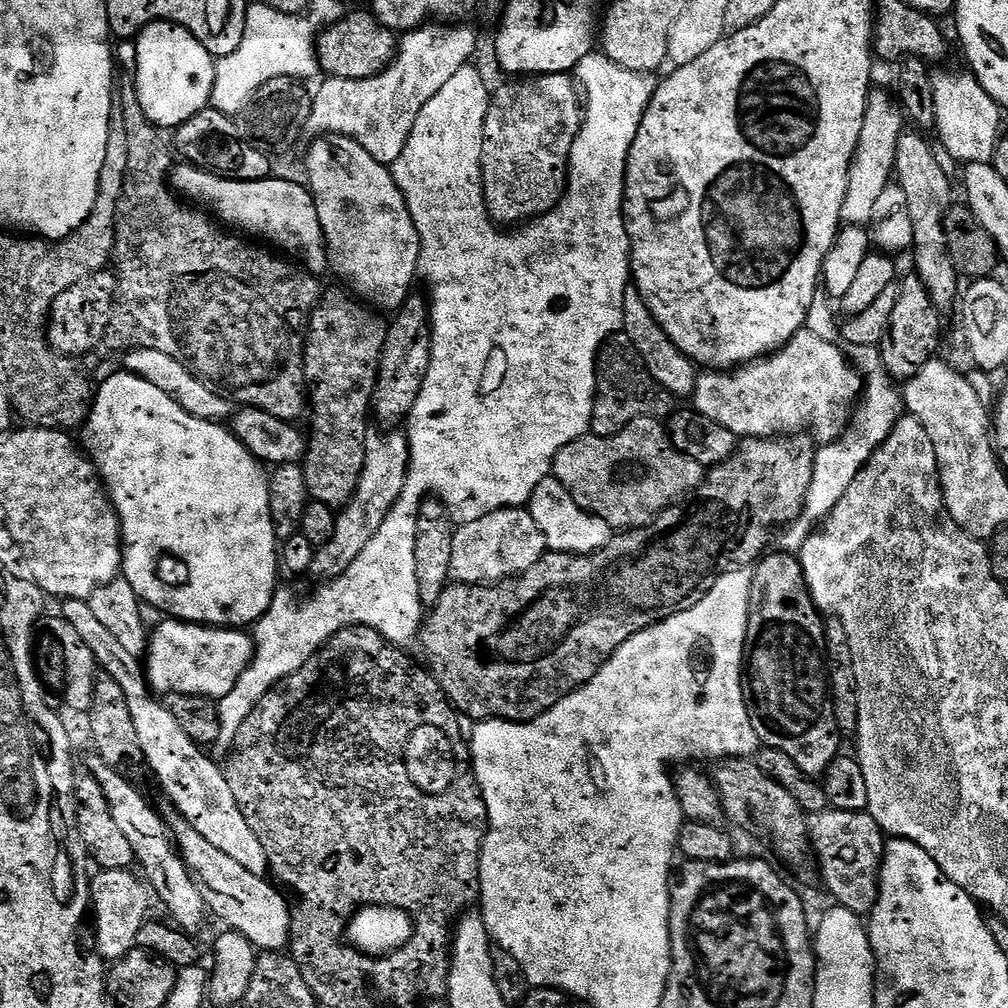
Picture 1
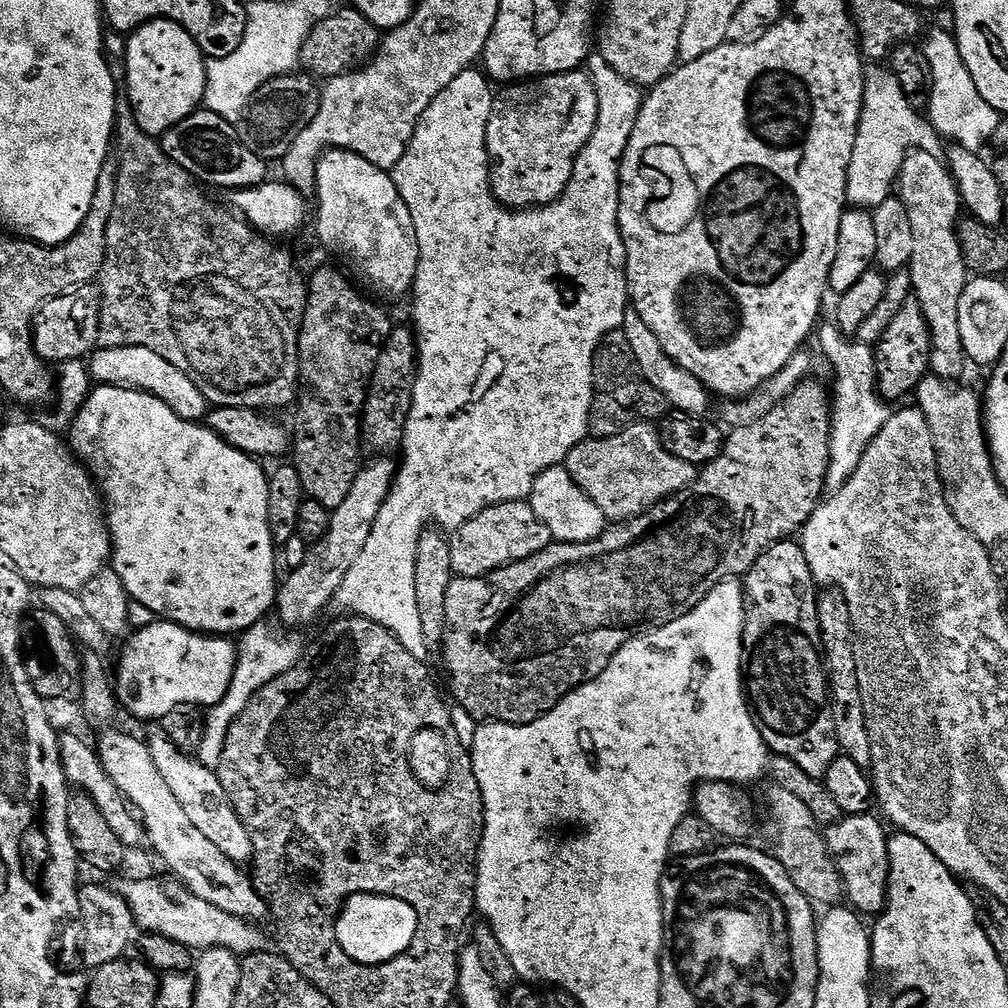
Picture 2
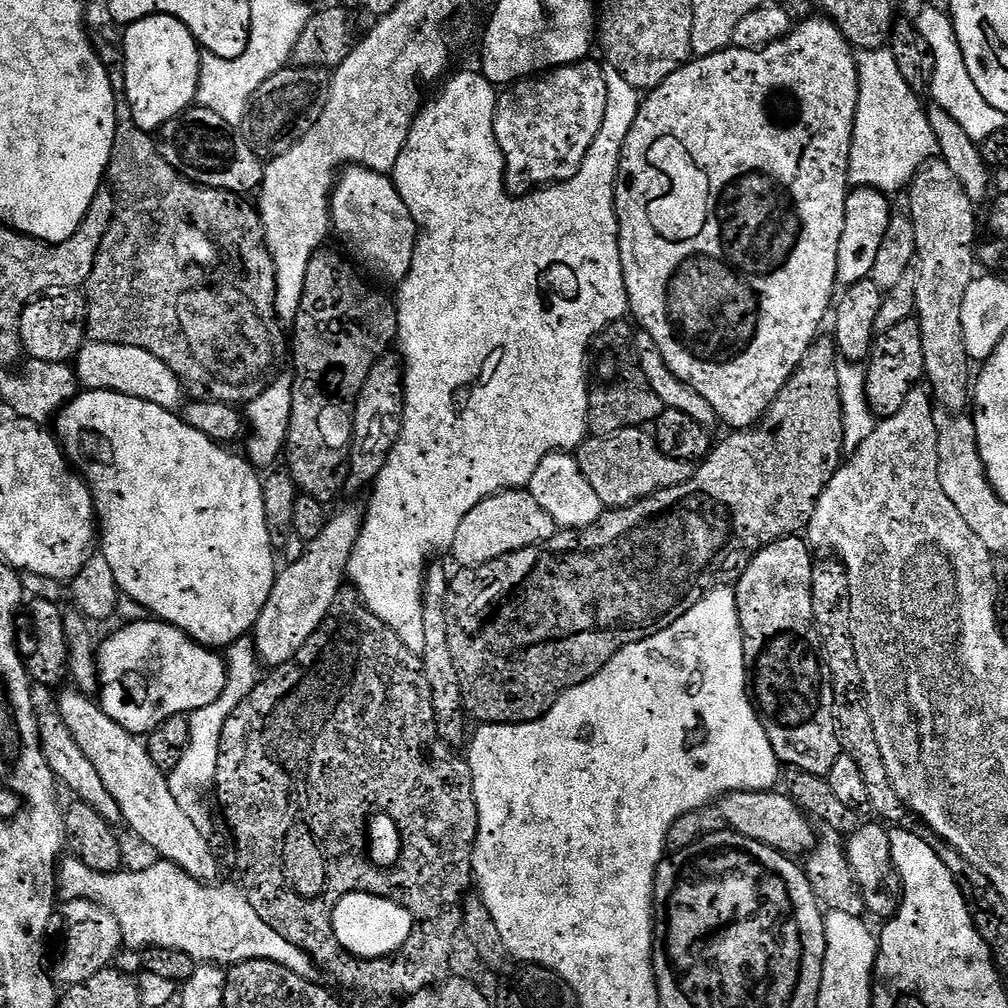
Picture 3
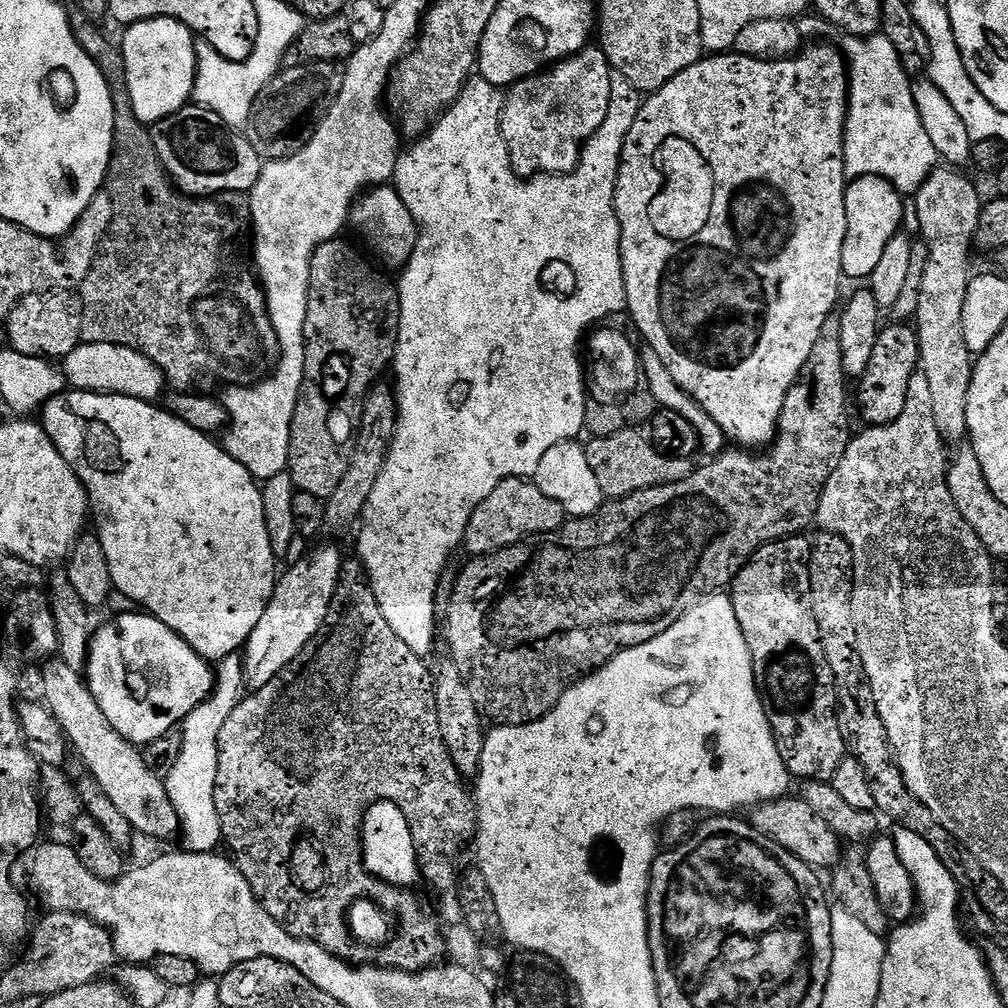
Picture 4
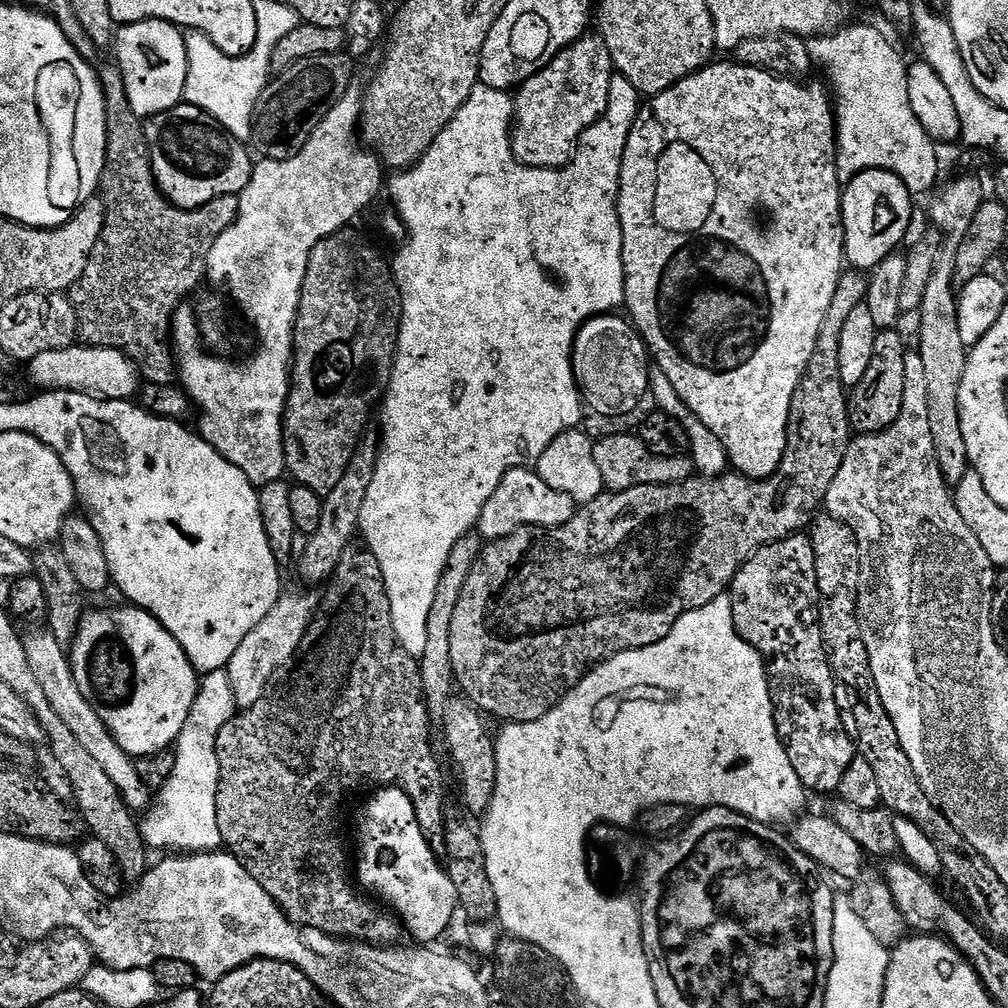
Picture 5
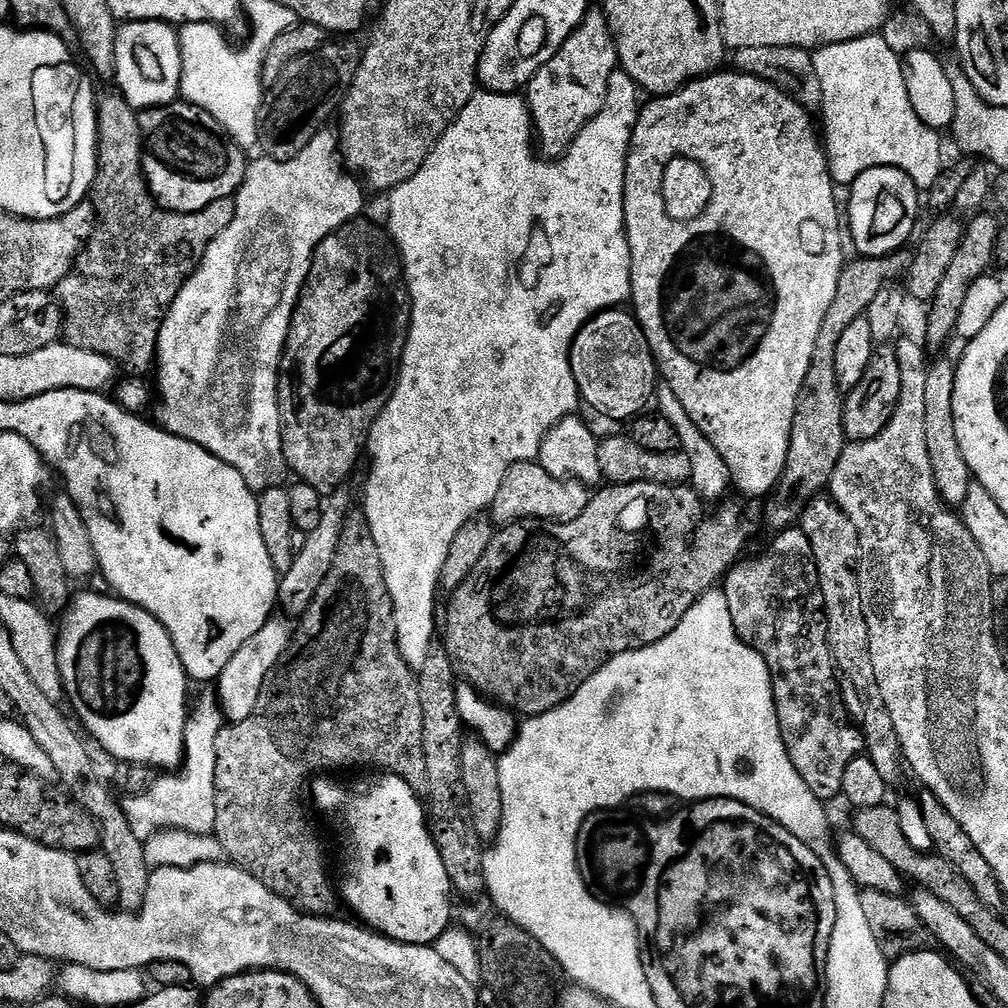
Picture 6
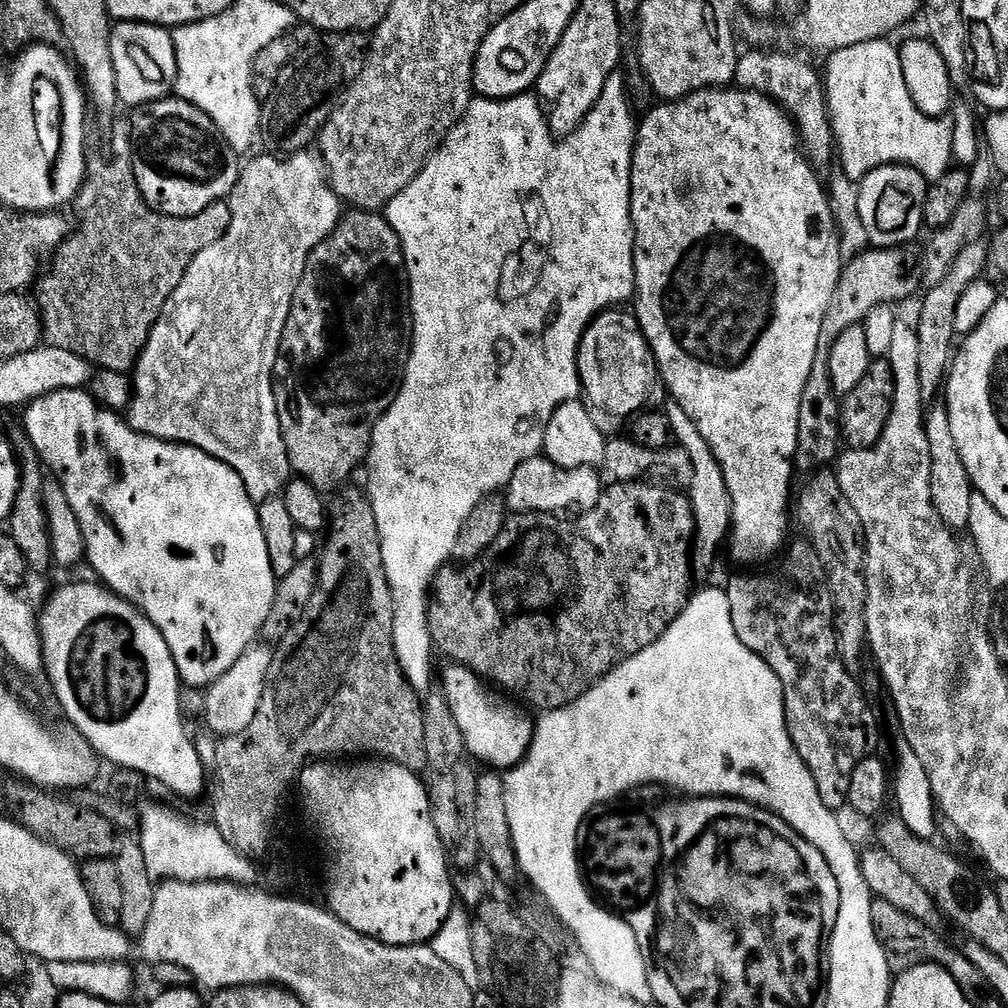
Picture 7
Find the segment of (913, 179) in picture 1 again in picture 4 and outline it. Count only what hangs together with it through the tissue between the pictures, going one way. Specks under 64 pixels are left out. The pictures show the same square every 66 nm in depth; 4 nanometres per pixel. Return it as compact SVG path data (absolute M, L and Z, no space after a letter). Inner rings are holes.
M952 166L937 167L926 178L922 187L914 193L916 200L916 220L924 231L924 240L928 243L928 260L923 261L924 273L918 294L918 310L914 317L916 337L920 343L919 371L926 374L926 383L930 385L930 395L934 406L934 422L945 441L960 442L967 437L966 394L970 390L974 355L967 348L965 335L962 332L962 308L966 300L967 286L970 279L968 259L974 255L973 240L978 227L982 207L980 192L963 176L963 171Z

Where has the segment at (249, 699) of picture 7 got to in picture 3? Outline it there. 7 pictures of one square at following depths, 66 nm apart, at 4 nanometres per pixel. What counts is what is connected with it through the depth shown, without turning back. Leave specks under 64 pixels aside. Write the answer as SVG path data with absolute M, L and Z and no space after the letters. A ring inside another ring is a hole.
M344 508L329 519L326 530L318 538L307 541L307 548L298 562L279 569L270 598L262 610L254 629L256 654L261 665L278 668L293 660L306 642L330 616L334 598L346 584L348 563L352 561L354 546L364 528L365 509Z

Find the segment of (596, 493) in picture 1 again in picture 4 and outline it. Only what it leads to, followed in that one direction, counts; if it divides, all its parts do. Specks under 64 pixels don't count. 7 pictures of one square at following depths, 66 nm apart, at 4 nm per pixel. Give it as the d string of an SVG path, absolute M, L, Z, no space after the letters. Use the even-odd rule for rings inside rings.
M629 430L587 441L586 462L590 462L590 470L594 470L594 478L598 478L598 486L602 486L605 497L623 498L638 490L682 482L694 471L692 460L663 456L651 439L642 433L640 430Z

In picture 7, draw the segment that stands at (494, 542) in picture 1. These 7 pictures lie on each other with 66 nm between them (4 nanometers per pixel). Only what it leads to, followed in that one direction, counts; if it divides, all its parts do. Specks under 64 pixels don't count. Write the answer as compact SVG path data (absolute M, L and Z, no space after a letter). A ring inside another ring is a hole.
M543 455L530 458L514 470L506 489L506 507L509 513L547 512L549 514L583 514L589 512L598 502L602 491L601 473L596 468L575 468L566 470L554 466Z

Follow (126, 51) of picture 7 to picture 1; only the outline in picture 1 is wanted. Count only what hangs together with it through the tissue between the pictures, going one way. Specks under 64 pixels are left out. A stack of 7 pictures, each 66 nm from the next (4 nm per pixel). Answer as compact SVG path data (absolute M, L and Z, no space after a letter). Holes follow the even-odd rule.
M156 20L140 31L134 44L134 100L151 124L161 130L175 130L211 105L216 60L206 50L206 46L202 46L202 42L190 34L190 30L172 24L169 20Z

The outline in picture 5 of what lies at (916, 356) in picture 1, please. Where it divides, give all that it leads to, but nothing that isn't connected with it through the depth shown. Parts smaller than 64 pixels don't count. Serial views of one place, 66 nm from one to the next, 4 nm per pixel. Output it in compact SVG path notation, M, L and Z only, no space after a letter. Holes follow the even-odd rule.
M896 330L877 331L874 338L874 350L870 354L870 367L867 368L862 382L854 386L848 392L848 421L852 424L852 431L856 434L881 432L886 430L902 414L902 393L904 393L904 367L906 366L906 354L910 350L909 345L904 345L904 340Z

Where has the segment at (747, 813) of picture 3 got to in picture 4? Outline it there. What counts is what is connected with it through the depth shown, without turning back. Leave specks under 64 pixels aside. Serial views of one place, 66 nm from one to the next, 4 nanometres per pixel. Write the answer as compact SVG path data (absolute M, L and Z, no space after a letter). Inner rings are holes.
M781 798L767 800L765 804L757 804L755 808L751 809L750 823L766 838L778 842L778 846L790 850L790 854L794 854L794 858L806 862L812 868L832 870L841 863L842 841L840 837L834 834L834 830L830 830L830 826L826 826L826 822L822 822L822 818L818 818L818 814L814 814L811 806L806 806L804 800Z

